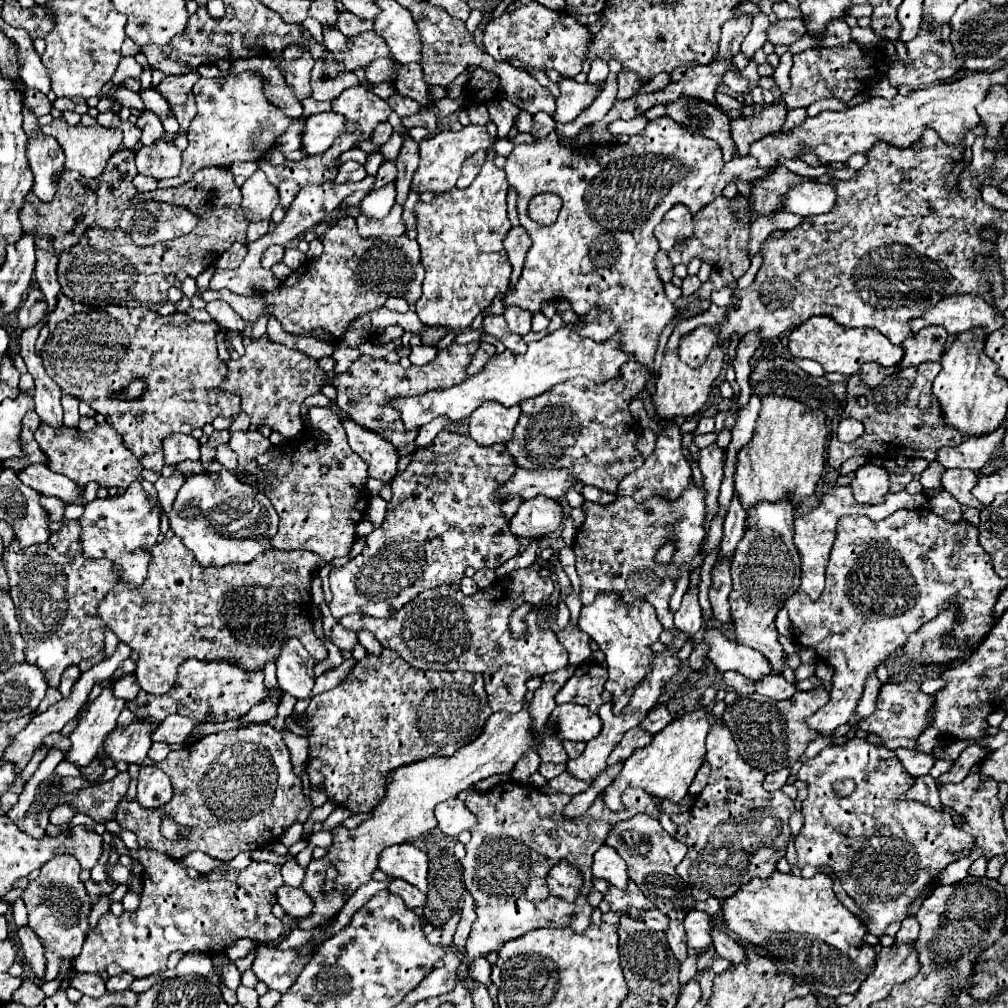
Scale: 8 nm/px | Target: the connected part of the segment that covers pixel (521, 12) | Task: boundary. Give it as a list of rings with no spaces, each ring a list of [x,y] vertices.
[[[536,1],[522,5],[510,15],[502,15],[492,19],[484,29],[484,49],[498,57],[498,61],[520,59],[532,69],[538,71],[558,71],[562,77],[574,77],[582,71],[584,55],[588,53],[592,41],[592,33],[588,25],[582,25],[576,17],[566,11],[552,11]]]

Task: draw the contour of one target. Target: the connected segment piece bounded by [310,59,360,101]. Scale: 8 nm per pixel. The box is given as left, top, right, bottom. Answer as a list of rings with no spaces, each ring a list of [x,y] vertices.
[[[316,59],[312,75],[310,75],[310,89],[312,89],[312,97],[316,101],[334,101],[334,97],[338,97],[342,93],[342,89],[358,85],[360,79],[354,73],[344,73],[344,75],[336,75],[334,79],[324,77],[324,61]]]

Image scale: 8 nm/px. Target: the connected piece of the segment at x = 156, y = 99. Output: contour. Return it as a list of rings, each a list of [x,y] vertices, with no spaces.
[[[146,89],[146,91],[140,91],[140,97],[142,97],[142,101],[144,101],[144,107],[146,107],[148,111],[156,113],[160,121],[164,121],[164,119],[170,115],[170,105],[168,105],[168,101],[166,101],[158,91]]]

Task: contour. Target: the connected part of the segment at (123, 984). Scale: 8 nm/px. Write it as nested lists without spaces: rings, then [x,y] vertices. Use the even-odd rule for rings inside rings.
[[[122,973],[120,977],[110,977],[110,979],[106,981],[106,989],[108,989],[108,991],[124,991],[124,989],[128,989],[130,983],[134,983],[134,981],[136,981],[136,979],[130,977],[130,973]]]

